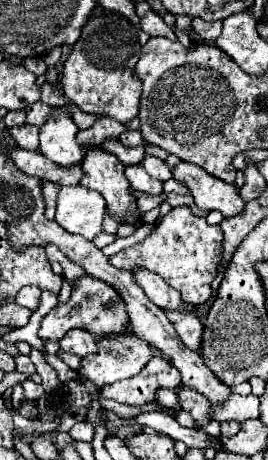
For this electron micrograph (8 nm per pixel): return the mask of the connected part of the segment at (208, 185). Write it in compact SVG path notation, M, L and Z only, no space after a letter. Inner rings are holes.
M182 161L172 173L176 181L190 189L196 205L204 211L220 211L224 217L236 217L246 207L236 185L216 181L214 177L208 177L208 173L196 169L196 165L184 165Z

